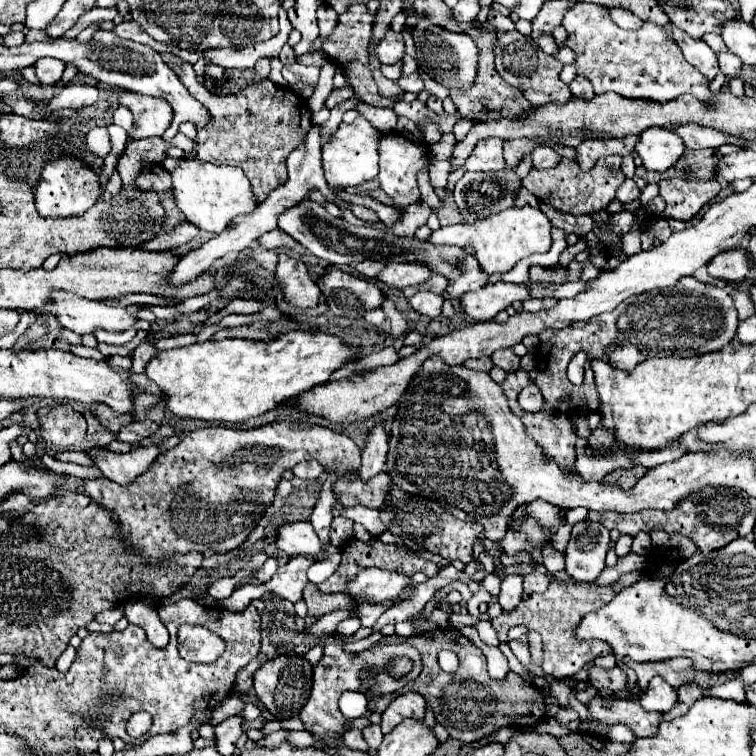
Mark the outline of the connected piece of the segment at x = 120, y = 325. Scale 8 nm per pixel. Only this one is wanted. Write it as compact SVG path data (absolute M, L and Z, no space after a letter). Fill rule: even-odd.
M66 292L54 294L52 310L64 328L80 336L94 334L96 330L106 330L114 334L126 332L138 322L136 314L132 314L128 308L106 306L102 302L84 300Z

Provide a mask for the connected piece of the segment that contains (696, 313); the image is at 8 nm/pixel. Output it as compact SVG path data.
M692 276L682 278L676 286L668 290L652 290L640 296L626 298L616 310L604 312L590 322L576 322L572 326L560 330L544 330L538 334L538 376L536 386L542 390L544 408L536 414L524 412L518 406L518 392L504 392L510 410L522 418L526 432L544 448L544 452L554 458L558 464L566 468L574 468L576 462L577 436L572 430L568 414L574 406L582 404L588 410L598 408L598 394L594 388L594 374L592 368L586 366L586 376L580 386L570 384L566 378L566 360L580 350L588 354L588 360L602 360L620 370L634 370L636 364L644 362L652 356L702 356L720 350L722 346L730 344L738 326L738 314L734 306L734 292L736 284L728 284L726 288L718 286L704 286L702 282L694 280Z

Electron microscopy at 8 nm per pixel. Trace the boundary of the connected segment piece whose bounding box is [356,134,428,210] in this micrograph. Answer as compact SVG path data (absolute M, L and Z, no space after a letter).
M384 134L380 138L378 152L380 152L380 172L378 172L378 178L368 180L368 182L356 186L356 194L370 192L370 190L384 190L384 192L388 192L388 196L394 202L394 208L398 208L398 210L406 210L410 204L420 202L422 194L420 194L420 188L418 188L418 172L428 162L426 144L414 142L414 140L406 138L404 134Z

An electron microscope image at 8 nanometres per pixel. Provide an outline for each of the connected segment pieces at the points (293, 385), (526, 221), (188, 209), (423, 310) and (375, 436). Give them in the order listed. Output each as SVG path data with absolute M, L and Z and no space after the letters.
M298 330L266 342L228 338L162 350L146 364L146 376L164 392L166 412L178 418L240 424L274 410L292 396L326 384L330 374L354 356L356 352L336 336Z
M532 206L524 208L508 208L500 214L494 214L490 218L484 218L474 224L454 224L444 226L436 232L432 232L430 242L434 246L472 246L476 252L476 258L480 262L480 268L492 276L492 274L506 274L510 272L522 258L528 258L532 254L542 254L550 250L552 236L550 236L552 224L546 218L544 212Z
M186 158L178 164L178 168L172 172L172 190L178 208L186 214L186 220L196 224L200 230L214 234L228 228L234 218L252 214L252 210L258 206L252 186L240 168L216 166L208 162L204 164L198 158Z
M420 290L410 298L410 306L426 318L436 318L442 314L442 296L428 290Z
M378 424L370 430L368 444L362 450L362 468L360 478L362 482L368 482L374 478L374 474L380 474L386 468L386 452L388 452L388 434L384 432L384 426Z

